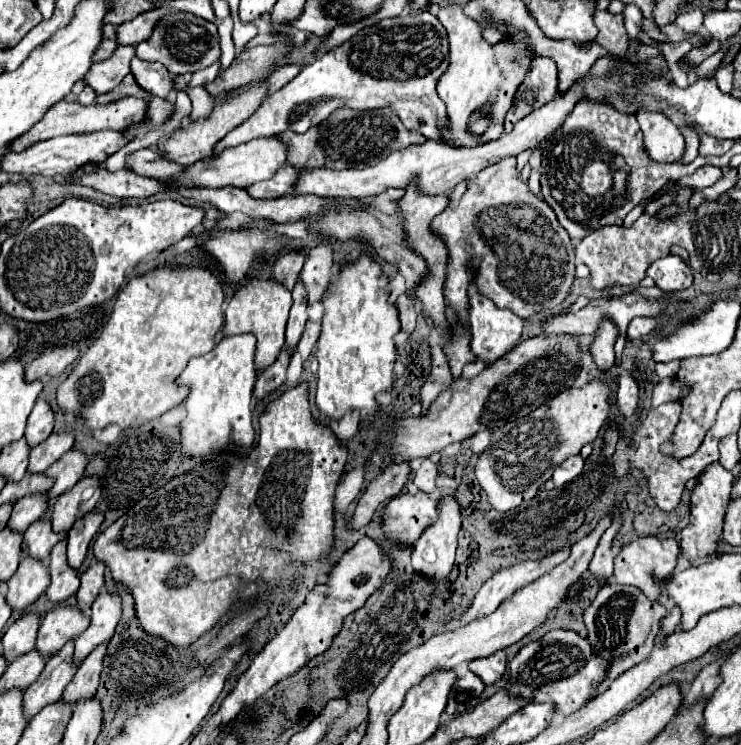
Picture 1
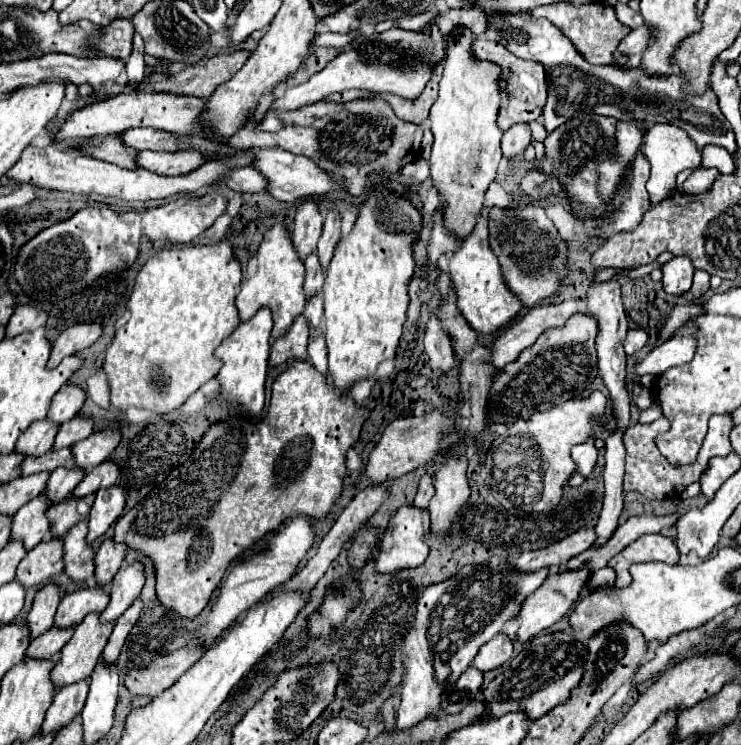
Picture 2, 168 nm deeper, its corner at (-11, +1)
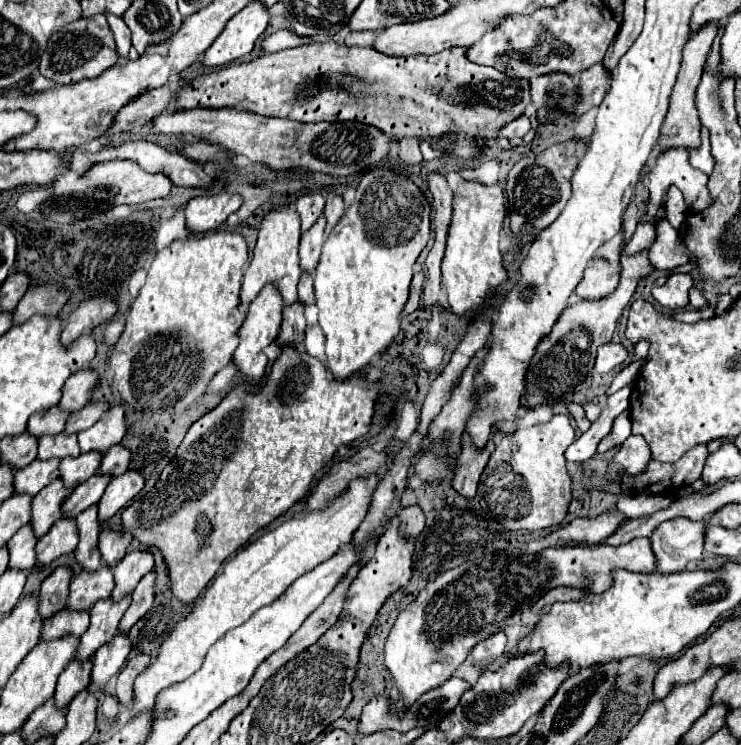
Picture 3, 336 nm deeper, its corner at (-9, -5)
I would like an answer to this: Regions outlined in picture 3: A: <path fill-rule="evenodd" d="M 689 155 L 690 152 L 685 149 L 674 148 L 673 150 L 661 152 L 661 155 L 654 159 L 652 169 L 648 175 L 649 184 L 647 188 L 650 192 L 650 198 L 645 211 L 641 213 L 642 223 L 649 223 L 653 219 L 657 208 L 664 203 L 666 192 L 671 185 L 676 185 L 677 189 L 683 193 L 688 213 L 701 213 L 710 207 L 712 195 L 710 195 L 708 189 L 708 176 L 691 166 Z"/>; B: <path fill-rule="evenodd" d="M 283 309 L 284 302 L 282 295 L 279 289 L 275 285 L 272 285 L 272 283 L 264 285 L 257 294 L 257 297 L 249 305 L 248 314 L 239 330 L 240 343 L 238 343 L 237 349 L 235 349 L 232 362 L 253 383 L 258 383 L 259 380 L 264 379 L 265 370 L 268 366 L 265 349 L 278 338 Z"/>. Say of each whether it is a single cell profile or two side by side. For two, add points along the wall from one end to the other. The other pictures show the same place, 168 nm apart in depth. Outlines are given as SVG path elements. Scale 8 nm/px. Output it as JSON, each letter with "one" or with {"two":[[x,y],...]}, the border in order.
{"A":"one","B":"one"}

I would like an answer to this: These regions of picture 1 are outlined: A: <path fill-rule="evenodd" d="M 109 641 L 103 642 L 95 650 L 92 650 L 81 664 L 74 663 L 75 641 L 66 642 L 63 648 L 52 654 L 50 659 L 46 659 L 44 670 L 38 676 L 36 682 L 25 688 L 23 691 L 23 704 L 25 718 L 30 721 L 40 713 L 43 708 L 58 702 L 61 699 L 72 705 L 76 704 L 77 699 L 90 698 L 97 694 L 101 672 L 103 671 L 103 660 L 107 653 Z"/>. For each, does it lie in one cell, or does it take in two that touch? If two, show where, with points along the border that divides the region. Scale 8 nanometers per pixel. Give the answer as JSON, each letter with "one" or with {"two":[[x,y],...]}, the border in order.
{"A":{"two":[[77,665],[71,679],[63,690],[62,698]]}}

